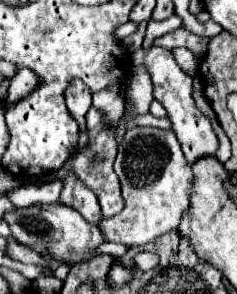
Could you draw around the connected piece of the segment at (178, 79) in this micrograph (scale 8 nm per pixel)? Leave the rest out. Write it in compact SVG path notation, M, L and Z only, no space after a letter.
M153 46L150 50L144 51L142 55L141 50L136 50L135 54L132 54L132 61L136 66L146 67L146 71L150 73L150 79L154 85L154 99L160 101L164 105L164 109L168 111L172 129L182 145L188 165L194 165L198 159L214 155L218 149L216 131L212 129L210 119L202 111L198 111L198 107L192 99L192 77L180 69L180 65L172 57L172 52L162 47Z

